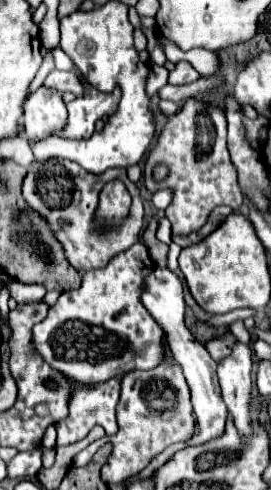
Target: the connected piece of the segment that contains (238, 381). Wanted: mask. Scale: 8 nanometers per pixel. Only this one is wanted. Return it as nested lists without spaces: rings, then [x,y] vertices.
[[[236,343],[230,357],[222,359],[218,363],[218,379],[220,379],[220,387],[222,387],[222,399],[234,419],[234,425],[240,433],[242,439],[248,439],[252,437],[252,417],[250,417],[250,399],[252,399],[252,373],[250,373],[250,367],[252,367],[252,349],[244,343]]]

